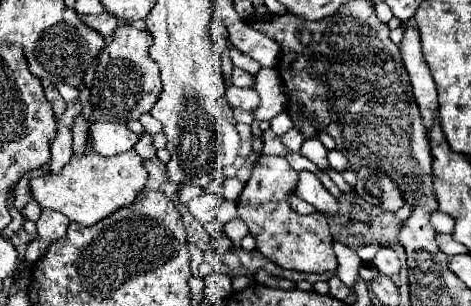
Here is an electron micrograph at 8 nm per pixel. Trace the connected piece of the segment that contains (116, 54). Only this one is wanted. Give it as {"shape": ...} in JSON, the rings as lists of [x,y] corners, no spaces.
{"shape":[[[127,23],[117,27],[117,31],[113,33],[113,41],[99,55],[99,65],[95,69],[95,81],[91,91],[91,103],[95,109],[89,121],[129,123],[151,111],[161,93],[159,67],[147,55],[147,47],[151,41],[153,37],[143,29],[137,29]]]}

